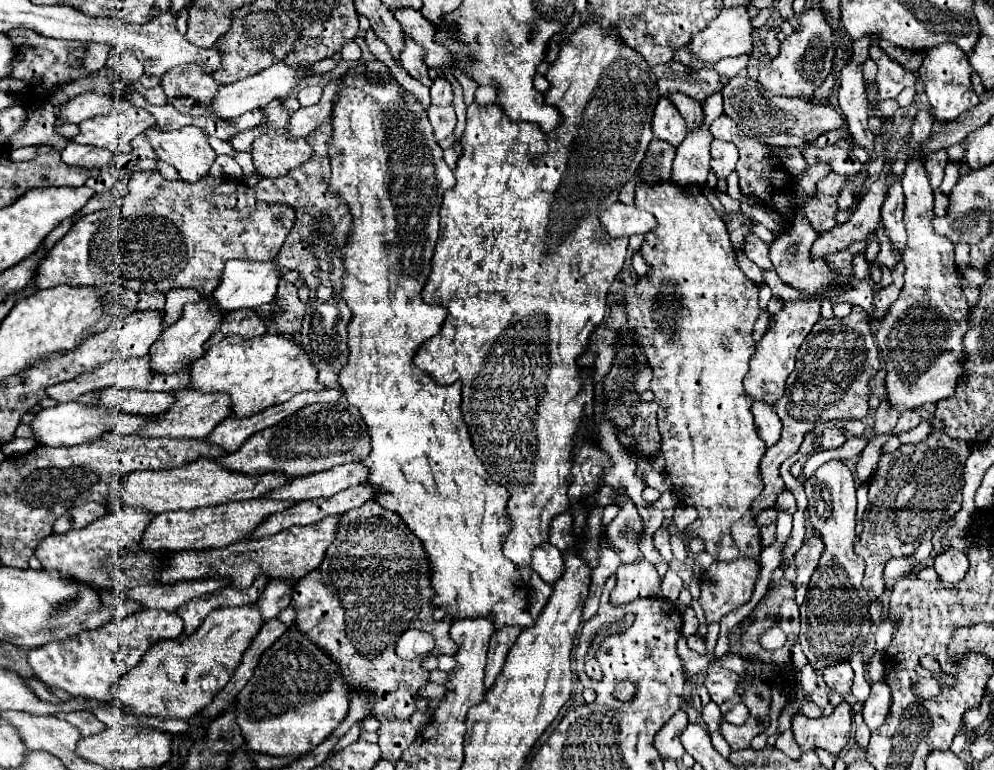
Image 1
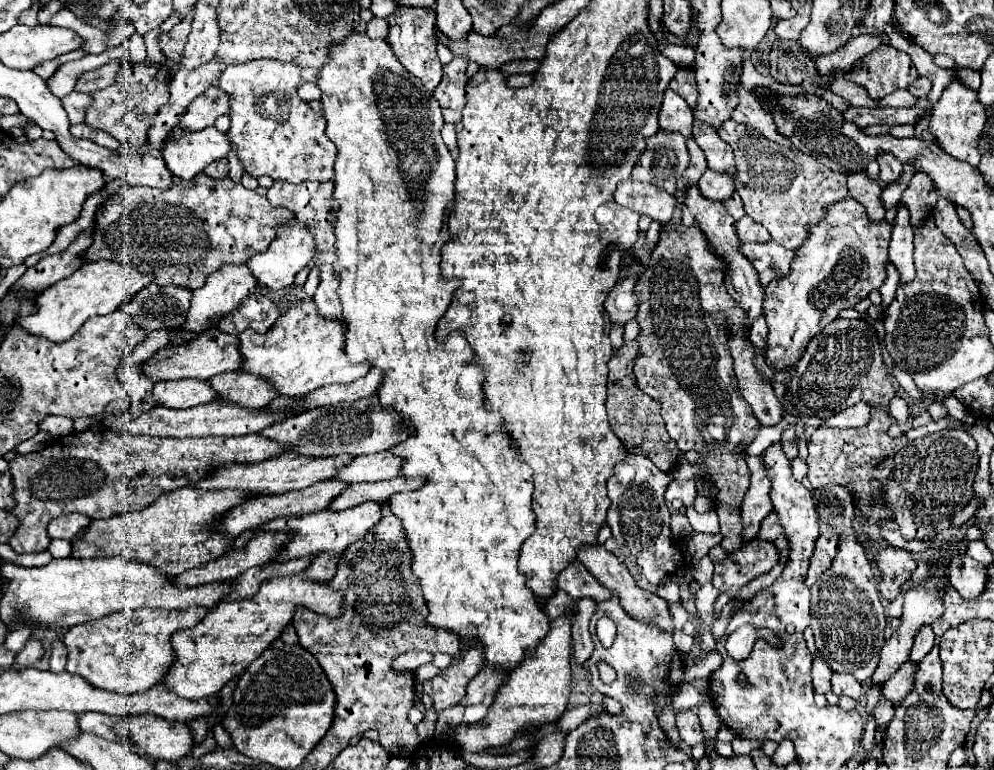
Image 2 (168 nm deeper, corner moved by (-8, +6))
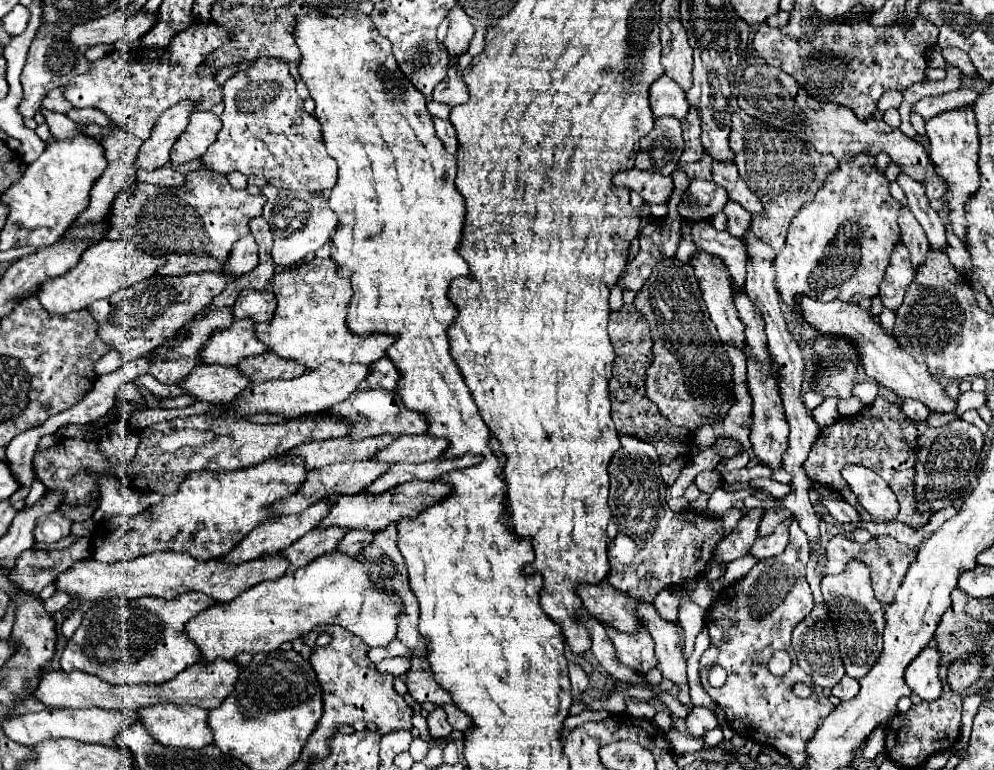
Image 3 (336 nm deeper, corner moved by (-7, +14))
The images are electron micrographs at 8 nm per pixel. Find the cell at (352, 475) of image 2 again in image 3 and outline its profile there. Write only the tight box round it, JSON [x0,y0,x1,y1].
[370,434,446,464]

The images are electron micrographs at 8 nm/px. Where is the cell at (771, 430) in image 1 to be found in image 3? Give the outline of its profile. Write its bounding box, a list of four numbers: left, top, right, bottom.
[692,250,746,352]

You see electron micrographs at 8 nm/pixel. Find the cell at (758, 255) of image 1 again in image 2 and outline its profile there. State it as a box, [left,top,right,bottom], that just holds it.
[735,216,771,242]

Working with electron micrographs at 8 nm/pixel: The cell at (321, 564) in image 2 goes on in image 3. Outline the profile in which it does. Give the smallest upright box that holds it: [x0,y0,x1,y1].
[336,532,374,556]

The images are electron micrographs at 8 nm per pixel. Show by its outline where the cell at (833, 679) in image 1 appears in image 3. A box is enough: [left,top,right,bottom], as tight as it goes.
[832,674,860,700]

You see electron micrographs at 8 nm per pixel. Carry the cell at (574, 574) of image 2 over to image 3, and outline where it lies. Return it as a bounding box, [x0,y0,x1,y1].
[576,582,638,634]

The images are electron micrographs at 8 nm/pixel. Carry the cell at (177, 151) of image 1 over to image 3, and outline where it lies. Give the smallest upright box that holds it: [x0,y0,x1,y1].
[170,110,222,166]

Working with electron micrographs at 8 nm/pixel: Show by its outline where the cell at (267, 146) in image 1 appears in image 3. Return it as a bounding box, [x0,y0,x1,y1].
[202,58,336,192]

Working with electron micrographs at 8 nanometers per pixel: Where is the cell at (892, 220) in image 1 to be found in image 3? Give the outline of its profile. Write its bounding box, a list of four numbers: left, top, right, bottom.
[880,242,914,310]

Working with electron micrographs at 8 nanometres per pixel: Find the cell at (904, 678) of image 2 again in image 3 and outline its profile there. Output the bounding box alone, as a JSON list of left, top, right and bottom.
[904,646,942,700]

